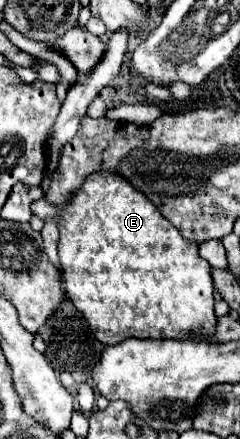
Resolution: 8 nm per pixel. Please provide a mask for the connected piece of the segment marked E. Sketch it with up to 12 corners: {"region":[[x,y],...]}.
{"region":[[115,170],[57,210],[67,296],[105,346],[209,340],[211,266]]}

